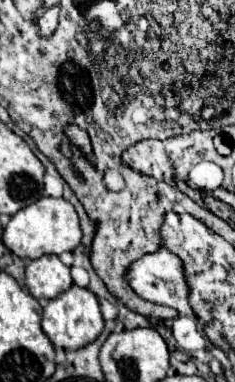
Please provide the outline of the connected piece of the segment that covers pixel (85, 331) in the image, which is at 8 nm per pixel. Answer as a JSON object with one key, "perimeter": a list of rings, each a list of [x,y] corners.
{"perimeter":[[[72,285],[68,291],[58,295],[56,299],[48,301],[48,305],[44,307],[44,315],[42,315],[42,329],[48,335],[48,339],[52,341],[52,345],[58,349],[68,351],[68,349],[86,347],[104,329],[104,321],[102,321],[102,313],[100,313],[100,305],[98,305],[96,295],[90,293],[88,289]]]}

